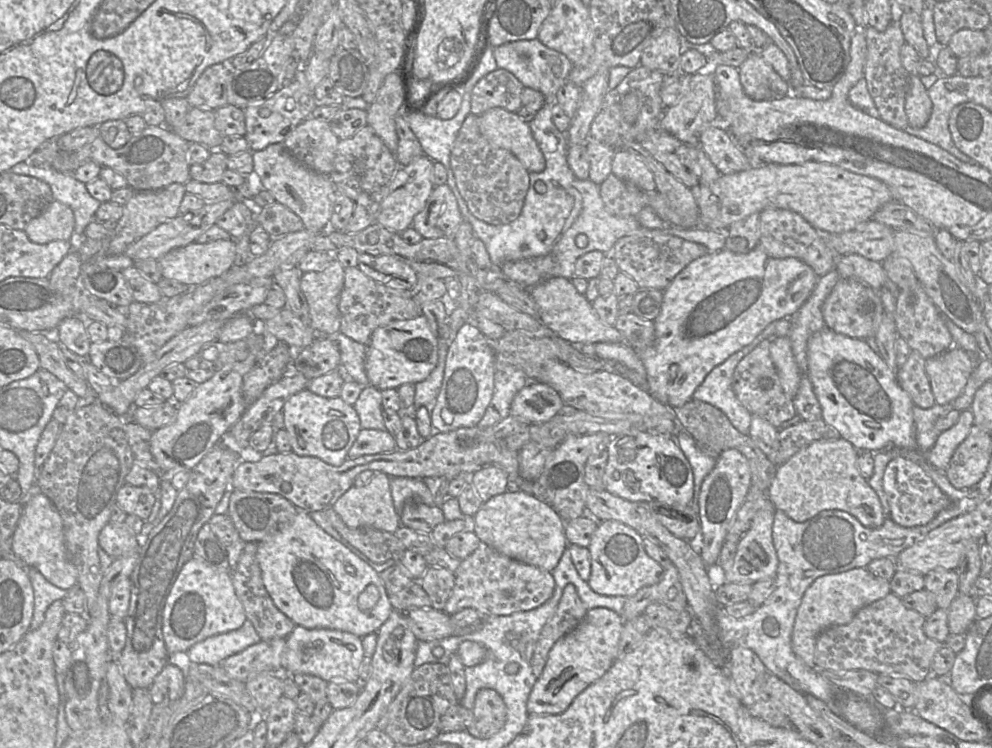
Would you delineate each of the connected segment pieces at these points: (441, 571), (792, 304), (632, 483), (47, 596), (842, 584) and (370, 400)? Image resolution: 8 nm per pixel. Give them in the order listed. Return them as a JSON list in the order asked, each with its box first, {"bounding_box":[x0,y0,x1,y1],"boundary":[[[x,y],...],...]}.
[{"bounding_box":[415,567,455,610],"boundary":[[[430,567],[415,582],[418,582],[431,601],[431,608],[443,610],[455,585],[452,571],[440,567]]]},{"bounding_box":[636,247,818,408],"boundary":[[[760,247],[745,254],[733,253],[729,250],[722,249],[716,252],[709,252],[708,254],[695,259],[688,264],[670,283],[670,285],[663,291],[663,301],[658,317],[655,319],[655,341],[651,347],[643,352],[636,352],[644,365],[646,370],[647,390],[661,403],[667,404],[673,408],[679,408],[693,399],[695,390],[701,385],[709,372],[723,363],[728,357],[743,347],[748,346],[754,342],[757,336],[770,324],[784,318],[790,318],[803,305],[811,294],[818,277],[813,269],[797,258],[777,259],[768,256]]]},{"bounding_box":[605,430,698,506],"boundary":[[[641,430],[611,436],[606,450],[605,491],[632,502],[686,506],[697,499],[698,488],[691,465],[672,437]]]},{"bounding_box":[24,566,67,630],"boundary":[[[24,566],[24,569],[31,581],[34,592],[34,612],[30,630],[36,630],[43,623],[48,607],[54,601],[62,600],[67,594],[67,590],[63,590],[51,584],[33,567]]]},{"bounding_box":[791,568,890,668],"boundary":[[[856,568],[817,578],[804,593],[797,611],[791,635],[793,652],[804,664],[814,668],[816,640],[822,631],[831,626],[850,623],[862,608],[890,593],[890,581],[874,576],[866,568]]]},{"bounding_box":[353,385,387,431],"boundary":[[[373,385],[363,386],[353,408],[359,416],[362,428],[381,431],[387,429],[383,417],[384,409],[381,405],[381,393]]]}]

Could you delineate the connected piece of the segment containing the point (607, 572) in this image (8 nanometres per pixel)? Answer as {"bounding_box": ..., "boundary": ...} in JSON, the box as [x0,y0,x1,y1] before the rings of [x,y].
{"bounding_box":[587,521,663,597],"boundary":[[[599,521],[587,548],[591,560],[591,574],[587,582],[598,594],[629,597],[643,587],[656,584],[662,578],[663,568],[647,554],[644,538],[622,522]]]}

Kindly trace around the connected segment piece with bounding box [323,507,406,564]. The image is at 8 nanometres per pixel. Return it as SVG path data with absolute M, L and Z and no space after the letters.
M332 507L323 511L339 534L372 562L398 562L406 551L403 543L393 533L373 528L351 528Z

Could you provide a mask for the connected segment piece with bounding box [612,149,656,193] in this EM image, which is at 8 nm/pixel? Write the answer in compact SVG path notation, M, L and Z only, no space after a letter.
M625 149L616 150L612 160L612 173L648 193L656 191L651 170L642 160Z

